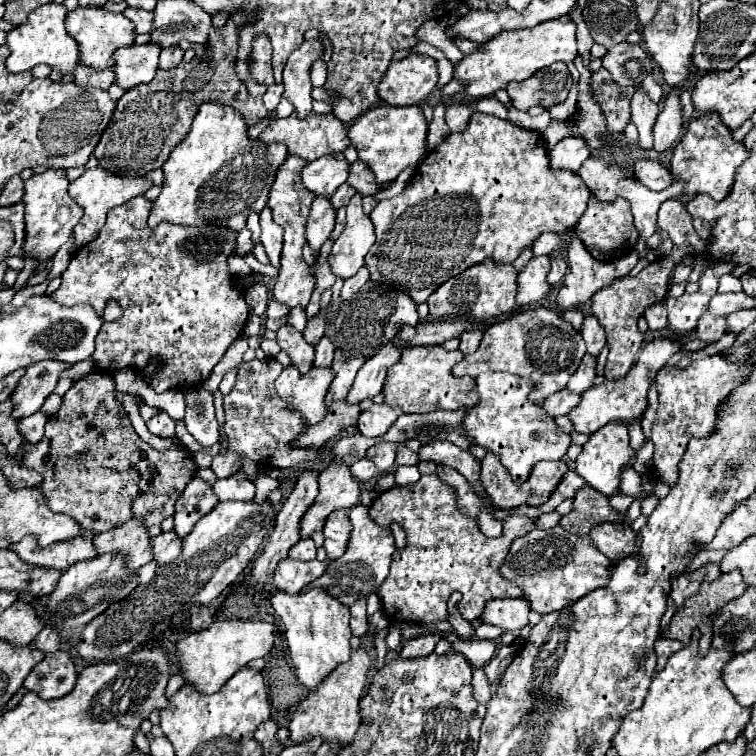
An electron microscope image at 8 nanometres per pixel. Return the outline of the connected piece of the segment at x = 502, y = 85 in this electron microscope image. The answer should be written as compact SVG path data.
M568 15L562 19L550 19L532 29L506 31L486 43L480 43L470 55L462 57L454 67L454 79L464 83L464 93L470 97L494 95L498 89L506 89L510 81L524 81L538 69L552 65L554 61L572 61L576 57L576 25Z

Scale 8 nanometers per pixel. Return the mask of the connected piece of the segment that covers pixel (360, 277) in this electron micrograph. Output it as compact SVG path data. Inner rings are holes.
M362 267L354 277L350 277L350 279L346 279L346 281L344 281L344 287L342 287L340 299L342 299L342 301L346 301L346 299L350 299L352 295L356 295L356 293L358 293L358 289L360 289L366 281L368 281L368 269L366 269L366 267Z

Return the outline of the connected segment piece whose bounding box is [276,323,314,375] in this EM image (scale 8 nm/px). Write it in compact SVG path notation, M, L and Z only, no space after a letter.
M282 325L276 333L276 341L280 345L280 349L284 349L288 353L288 357L292 359L292 365L298 367L298 371L302 375L306 375L314 363L314 347L310 343L304 341L302 333L298 333L292 325Z

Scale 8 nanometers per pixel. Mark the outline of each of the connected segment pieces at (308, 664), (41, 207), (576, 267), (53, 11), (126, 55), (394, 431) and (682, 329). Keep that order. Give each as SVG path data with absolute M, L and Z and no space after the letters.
M312 589L304 595L288 595L278 591L272 597L272 605L286 627L286 641L292 663L296 667L298 681L308 689L316 691L318 685L340 665L350 659L350 611L338 599L330 597L324 589Z
M48 169L34 175L26 181L24 189L24 223L26 223L26 241L22 249L22 259L32 259L38 265L54 257L54 253L70 239L72 229L82 217L82 207L78 207L68 195L68 179L62 169Z
M572 235L570 243L568 243L568 273L566 273L566 277L564 277L564 283L562 283L560 291L558 291L558 295L556 295L556 309L558 309L558 311L578 309L578 307L584 305L586 301L590 301L590 297L592 297L598 289L610 285L610 283L612 283L614 279L618 279L618 277L628 275L630 269L638 263L638 259L640 259L638 253L632 249L630 253L626 253L626 255L620 257L620 263L598 263L598 261L586 251L584 243L582 243L576 235Z
M48 3L48 5L34 9L28 15L26 23L8 31L6 45L10 49L10 57L6 59L6 69L10 73L22 73L22 71L30 71L34 66L42 63L50 65L54 71L60 71L62 75L72 74L76 61L78 61L78 45L64 29L66 13L68 11L64 5Z
M156 43L130 45L118 49L112 55L116 85L128 91L140 83L150 83L158 69L158 55L160 47Z
M434 411L430 415L402 415L388 433L382 437L386 441L402 443L408 437L420 439L420 443L434 443L446 439L462 449L468 449L472 441L462 435L464 411Z
M732 263L710 265L700 275L700 289L694 295L684 293L678 299L668 297L668 301L662 301L662 305L668 309L668 327L666 329L670 329L676 335L692 331L696 327L698 319L704 315L708 301L716 295L718 279L732 271L734 271Z

